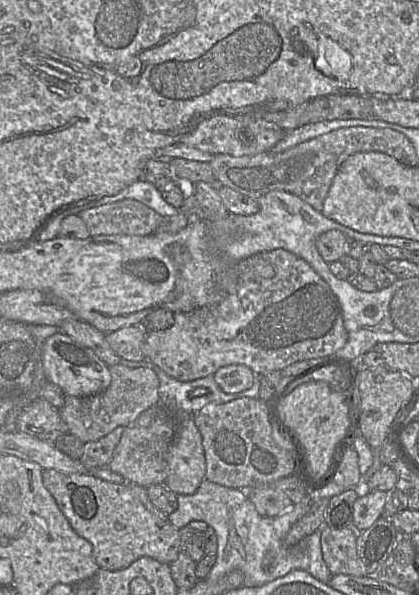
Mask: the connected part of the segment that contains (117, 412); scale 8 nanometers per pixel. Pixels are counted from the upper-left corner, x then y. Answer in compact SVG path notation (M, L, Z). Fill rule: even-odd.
M117 364L109 366L110 385L89 397L68 397L59 410L62 420L68 428L68 434L79 438L83 443L96 441L115 428L128 427L148 408L160 404L159 379L150 368L128 368Z

